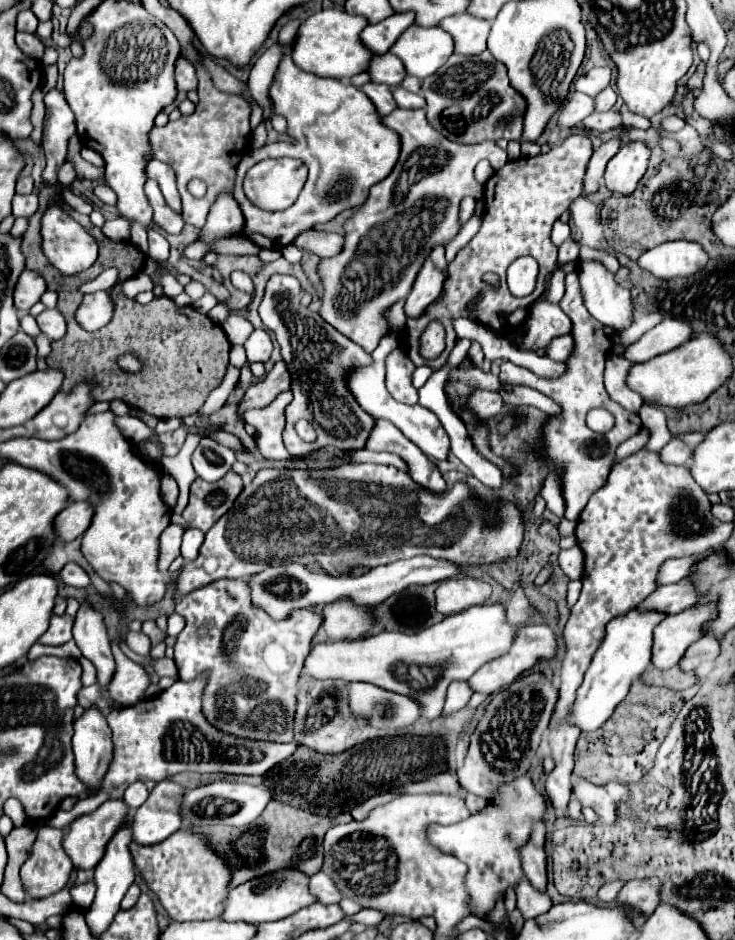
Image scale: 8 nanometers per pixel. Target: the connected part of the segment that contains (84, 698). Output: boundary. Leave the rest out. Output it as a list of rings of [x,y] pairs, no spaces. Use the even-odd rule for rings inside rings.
[[[96,684],[94,686],[84,686],[78,692],[80,692],[78,694],[78,704],[82,708],[88,708],[88,706],[96,704],[104,714],[108,714],[108,702],[104,702],[100,698],[100,690],[96,690]]]

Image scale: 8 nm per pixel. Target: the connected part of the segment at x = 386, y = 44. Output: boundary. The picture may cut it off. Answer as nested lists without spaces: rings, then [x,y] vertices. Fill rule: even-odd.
[[[392,14],[378,24],[368,24],[362,30],[360,40],[374,54],[386,54],[410,24],[414,24],[412,14]]]

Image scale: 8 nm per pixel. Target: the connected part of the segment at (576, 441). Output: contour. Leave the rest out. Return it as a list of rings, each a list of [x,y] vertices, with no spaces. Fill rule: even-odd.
[[[570,272],[566,276],[566,294],[560,300],[560,308],[566,312],[566,316],[572,320],[572,338],[574,338],[574,350],[570,358],[566,360],[566,372],[558,378],[542,378],[530,370],[504,360],[500,366],[500,382],[506,384],[524,384],[524,386],[540,388],[546,396],[550,396],[562,412],[556,416],[548,416],[542,434],[540,434],[540,446],[536,446],[536,456],[548,466],[548,472],[560,470],[560,486],[562,486],[562,498],[566,504],[564,516],[568,520],[578,520],[580,512],[584,510],[588,498],[606,482],[614,458],[614,450],[620,442],[628,440],[634,436],[642,424],[638,414],[632,414],[624,410],[620,404],[610,400],[604,382],[602,382],[602,372],[604,372],[604,360],[610,350],[610,338],[602,332],[602,324],[596,322],[590,312],[584,306],[582,294],[580,294],[580,282],[578,274]],[[592,408],[606,408],[614,416],[614,428],[606,434],[592,432],[586,426],[586,414]]]

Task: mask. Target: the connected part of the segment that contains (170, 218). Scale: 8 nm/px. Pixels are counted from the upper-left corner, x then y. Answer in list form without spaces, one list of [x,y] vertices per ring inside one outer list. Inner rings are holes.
[[[146,180],[144,192],[146,192],[146,198],[148,198],[152,210],[154,210],[154,218],[152,218],[154,224],[156,224],[158,228],[162,228],[164,232],[168,232],[168,234],[180,234],[180,230],[182,230],[182,226],[184,226],[182,216],[178,216],[174,210],[170,210],[170,208],[166,206],[166,202],[164,202],[164,198],[162,198],[162,192],[160,192],[160,188],[156,186],[156,182]]]

